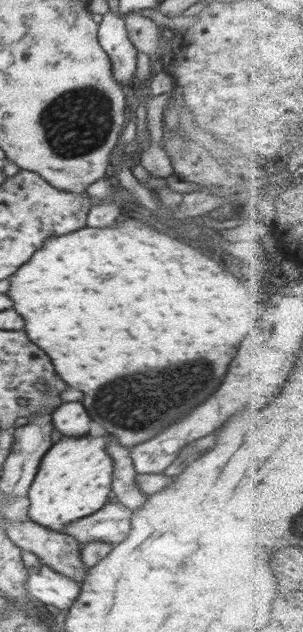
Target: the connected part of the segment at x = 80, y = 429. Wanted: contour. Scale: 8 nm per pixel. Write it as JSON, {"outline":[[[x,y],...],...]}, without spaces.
{"outline":[[[63,402],[52,413],[52,424],[64,436],[84,436],[89,431],[91,418],[79,402]]]}

